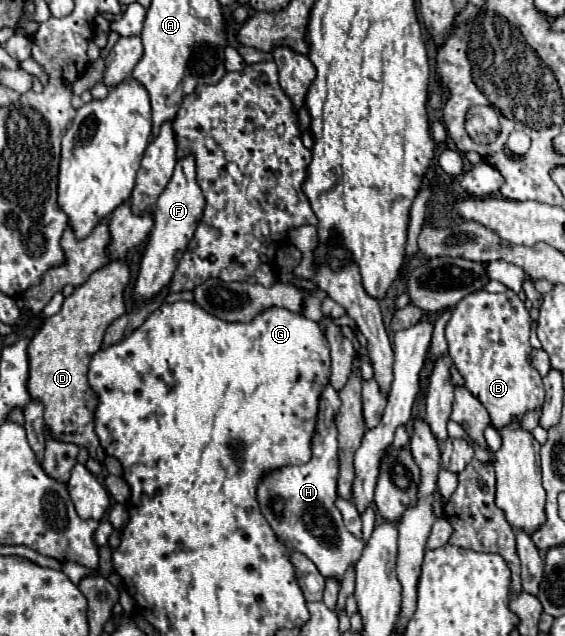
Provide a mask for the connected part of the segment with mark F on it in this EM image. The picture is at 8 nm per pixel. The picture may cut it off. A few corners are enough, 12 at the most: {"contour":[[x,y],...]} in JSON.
{"contour":[[184,156],[154,206],[134,286],[166,288],[202,218],[194,156]]}

